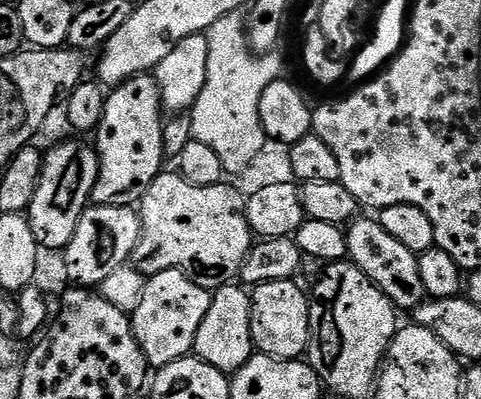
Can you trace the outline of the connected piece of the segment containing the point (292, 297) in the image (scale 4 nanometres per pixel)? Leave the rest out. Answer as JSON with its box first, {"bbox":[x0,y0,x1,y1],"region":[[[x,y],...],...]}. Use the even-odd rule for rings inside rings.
{"bbox":[251,279,310,360],"region":[[[295,279],[282,282],[257,284],[251,289],[252,298],[252,343],[255,351],[275,360],[298,360],[307,353],[310,330],[310,296],[296,285]]]}

